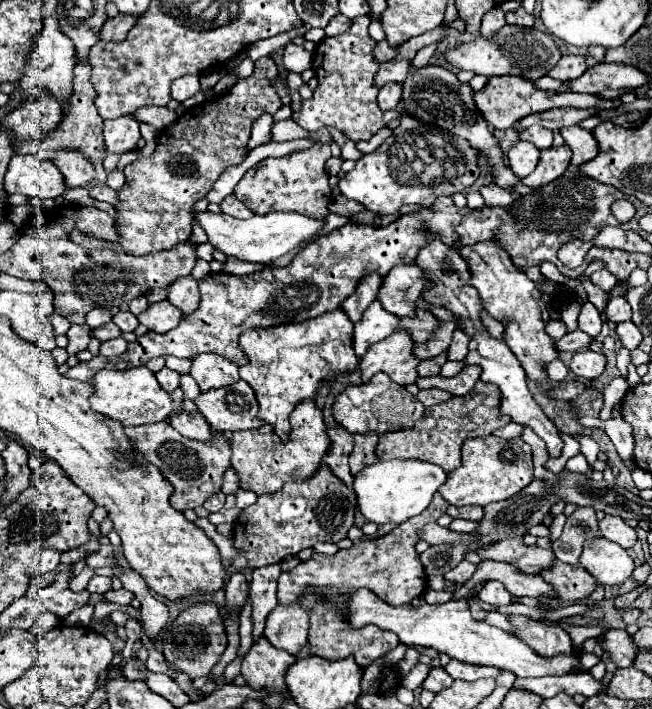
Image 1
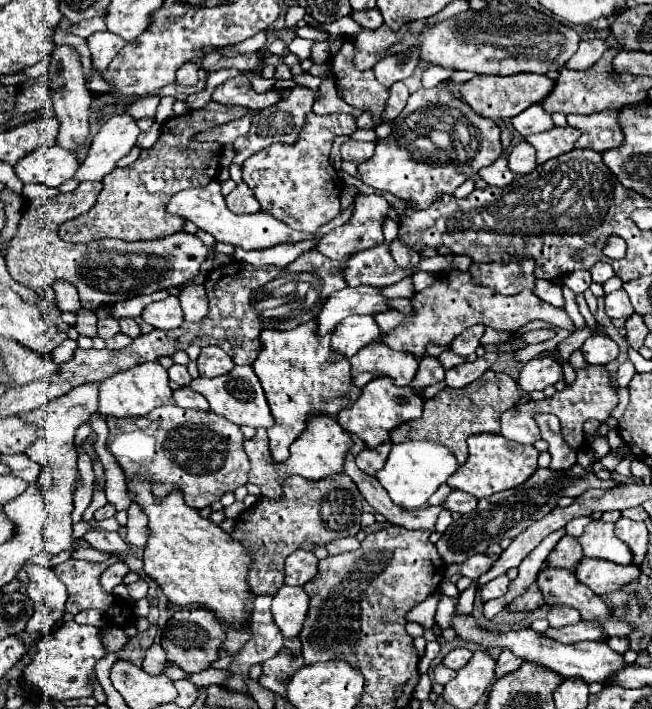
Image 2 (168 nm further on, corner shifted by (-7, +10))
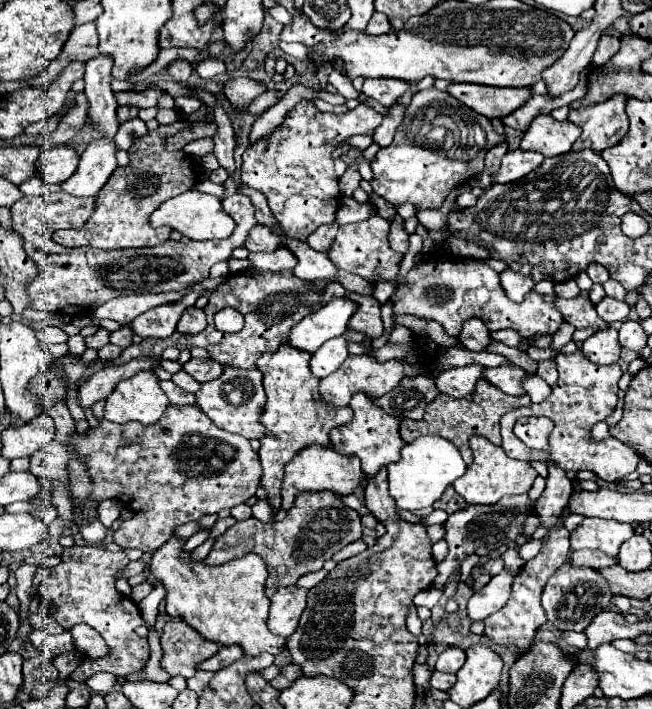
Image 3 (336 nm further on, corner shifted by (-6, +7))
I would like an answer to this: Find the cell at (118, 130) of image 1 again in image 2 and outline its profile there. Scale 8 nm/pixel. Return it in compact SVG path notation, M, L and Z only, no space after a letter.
M116 114L108 118L98 134L94 134L88 156L80 164L74 180L100 182L108 172L116 168L116 162L132 150L138 134L140 128L136 126L136 120L128 114Z

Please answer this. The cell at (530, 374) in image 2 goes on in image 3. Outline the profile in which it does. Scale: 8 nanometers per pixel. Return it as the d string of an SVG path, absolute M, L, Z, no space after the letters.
M501 365L495 369L485 369L485 379L491 381L495 387L499 387L501 391L509 393L509 395L519 395L525 393L523 389L523 379L529 377L529 373L517 365Z

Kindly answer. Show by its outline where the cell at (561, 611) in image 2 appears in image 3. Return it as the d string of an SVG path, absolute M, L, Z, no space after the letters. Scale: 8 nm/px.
M569 563L561 565L555 575L547 581L545 589L543 589L543 609L547 613L547 619L557 627L557 629L569 629L569 631L583 631L589 621L603 609L607 609L607 605L611 603L611 589L607 585L607 581L589 567L573 567Z

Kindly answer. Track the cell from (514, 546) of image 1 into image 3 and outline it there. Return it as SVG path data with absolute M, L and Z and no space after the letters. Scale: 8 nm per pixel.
M583 549L583 551L571 551L571 561L577 567L591 567L591 569L601 569L601 567L609 567L613 563L617 563L617 559L607 557L601 551L593 551L593 549Z

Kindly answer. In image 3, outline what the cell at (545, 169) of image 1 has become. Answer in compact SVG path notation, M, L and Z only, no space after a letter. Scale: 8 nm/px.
M539 115L537 121L531 123L529 131L523 135L521 149L537 151L543 157L555 157L555 155L571 151L571 145L577 141L579 135L581 135L581 127L579 125L573 125L571 121L555 121L551 115Z

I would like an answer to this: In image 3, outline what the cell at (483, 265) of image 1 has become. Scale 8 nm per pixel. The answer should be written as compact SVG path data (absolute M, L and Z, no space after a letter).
M505 269L499 273L499 279L501 279L501 287L503 291L511 297L511 301L523 301L525 293L529 293L533 289L533 279L529 275L521 275L519 271L513 271L513 269Z

